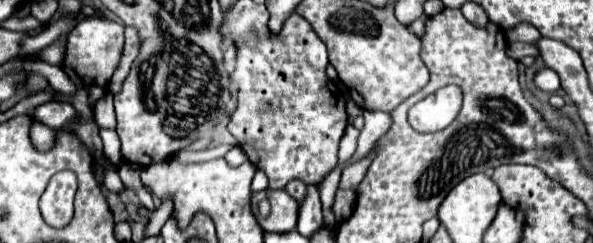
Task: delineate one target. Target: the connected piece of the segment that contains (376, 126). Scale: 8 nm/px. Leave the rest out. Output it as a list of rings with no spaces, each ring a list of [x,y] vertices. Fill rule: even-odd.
[[[363,111],[363,117],[365,117],[365,127],[361,129],[361,135],[359,135],[359,147],[355,155],[347,161],[347,165],[365,157],[367,151],[375,145],[377,137],[381,137],[391,125],[391,117],[387,117],[387,113],[383,111]]]

